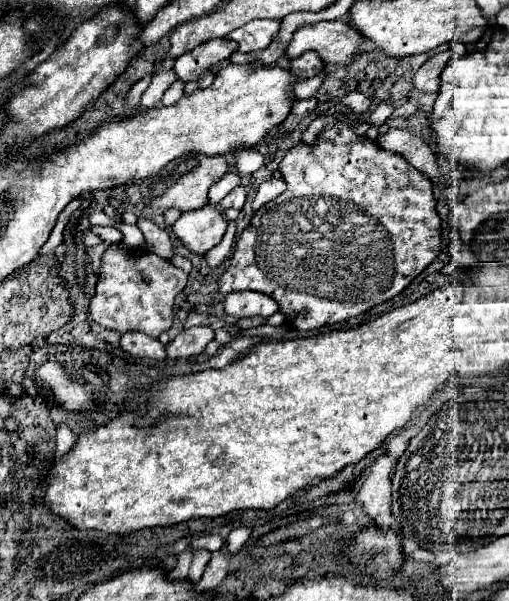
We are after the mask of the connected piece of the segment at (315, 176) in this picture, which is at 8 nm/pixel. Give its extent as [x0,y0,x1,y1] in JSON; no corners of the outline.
[218,118,440,332]

